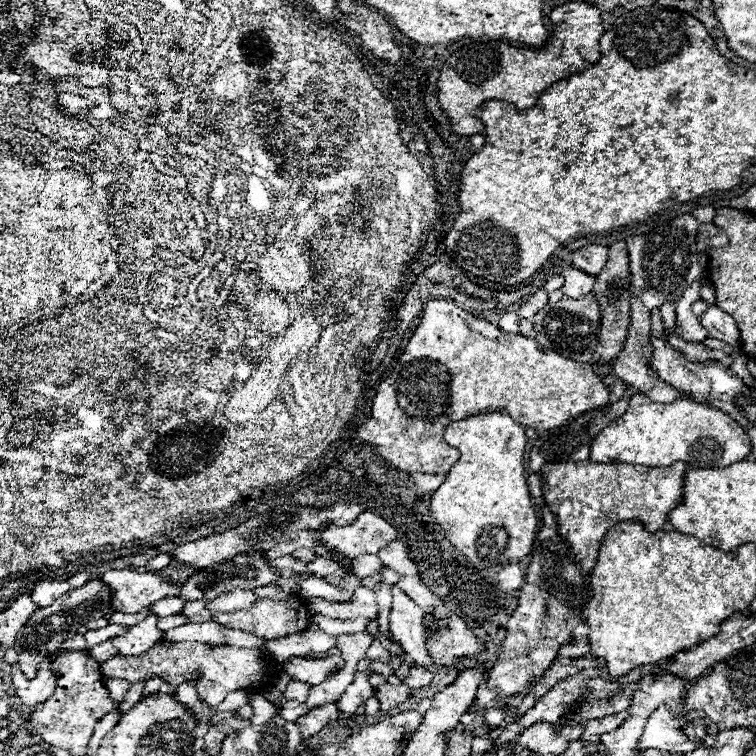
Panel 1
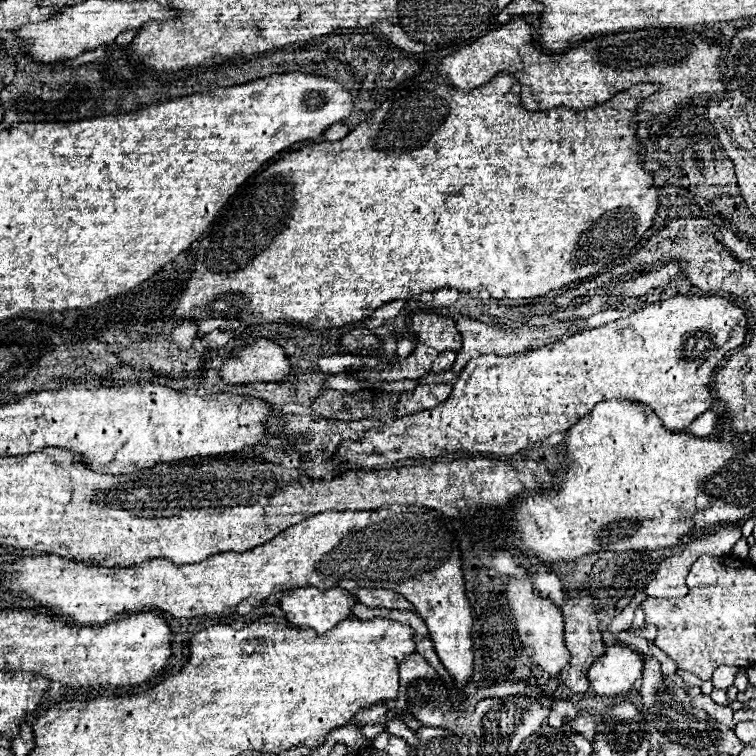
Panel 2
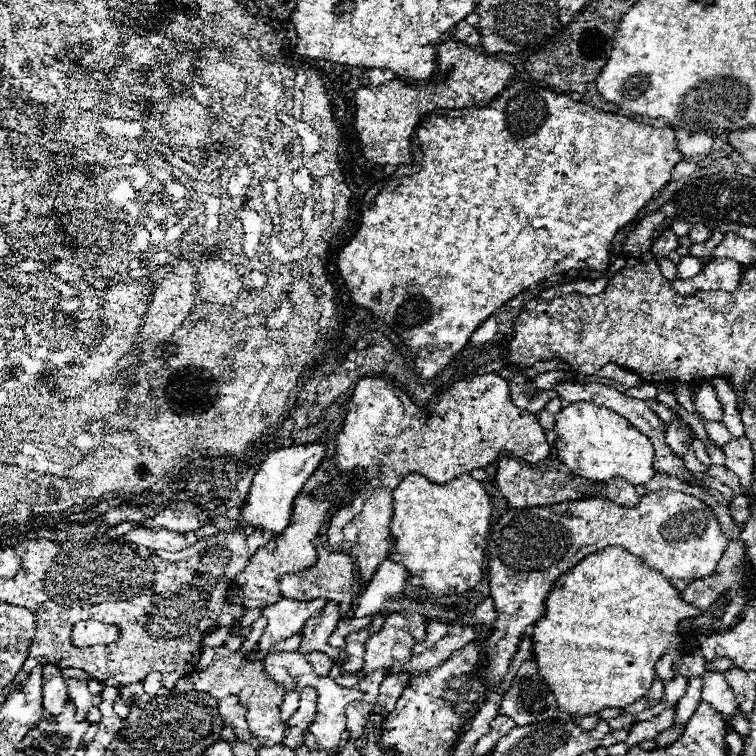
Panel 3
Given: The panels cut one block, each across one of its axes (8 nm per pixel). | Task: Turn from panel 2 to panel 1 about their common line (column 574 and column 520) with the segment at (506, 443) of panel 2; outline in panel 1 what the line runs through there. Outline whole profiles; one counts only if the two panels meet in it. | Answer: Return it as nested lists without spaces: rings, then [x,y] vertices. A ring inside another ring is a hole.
[[[428,300],[406,350],[394,360],[392,370],[378,386],[370,418],[358,428],[358,438],[372,446],[390,464],[390,468],[422,474],[446,474],[460,458],[460,452],[444,442],[444,428],[450,422],[470,418],[474,414],[472,410],[508,412],[526,428],[532,426],[536,430],[548,430],[604,404],[608,404],[608,388],[588,364],[564,358],[554,350],[542,350],[534,338],[502,332],[492,322],[480,320],[448,300]]]

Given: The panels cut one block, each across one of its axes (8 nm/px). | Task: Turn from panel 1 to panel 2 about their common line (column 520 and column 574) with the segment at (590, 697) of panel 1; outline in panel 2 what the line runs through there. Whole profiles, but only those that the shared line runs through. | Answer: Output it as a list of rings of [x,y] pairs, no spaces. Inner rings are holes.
[[[580,712],[578,716],[574,716],[570,722],[568,722],[568,728],[586,736],[590,742],[594,740],[594,734],[596,734],[596,724],[594,724],[594,716],[590,712]]]

